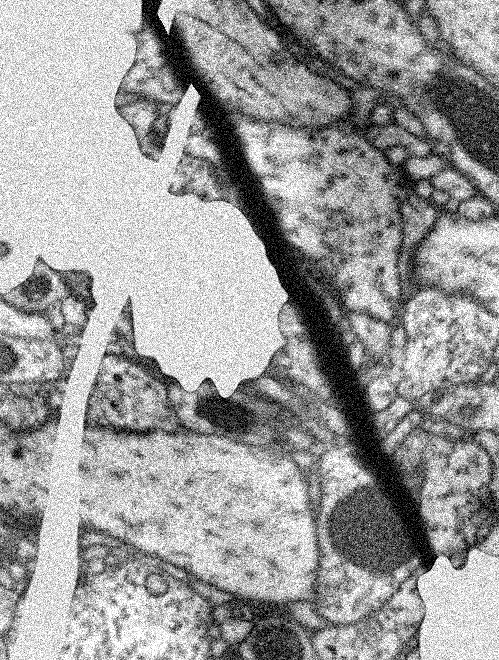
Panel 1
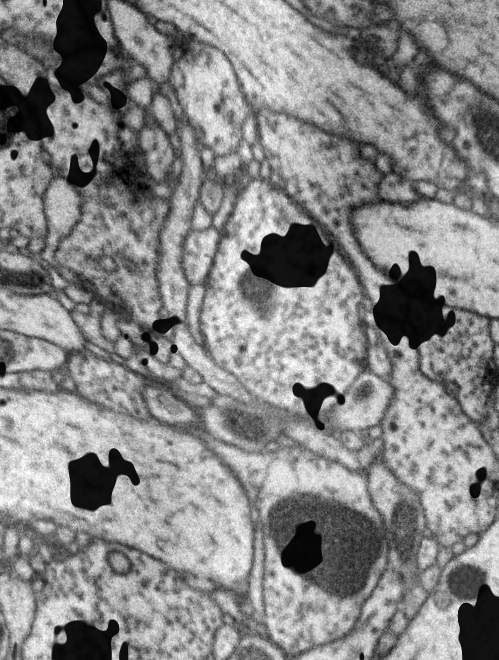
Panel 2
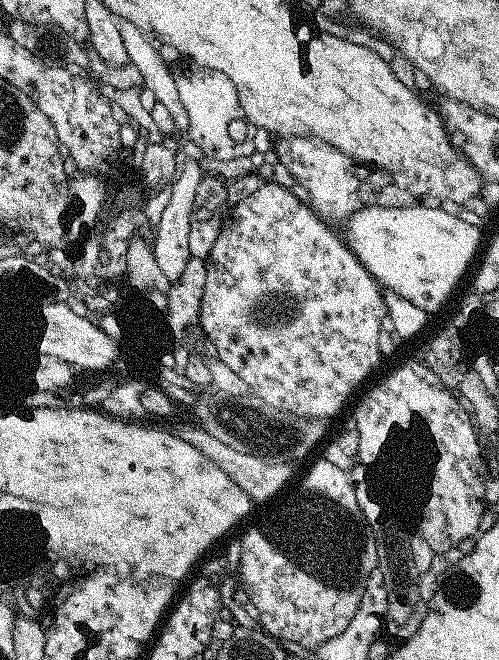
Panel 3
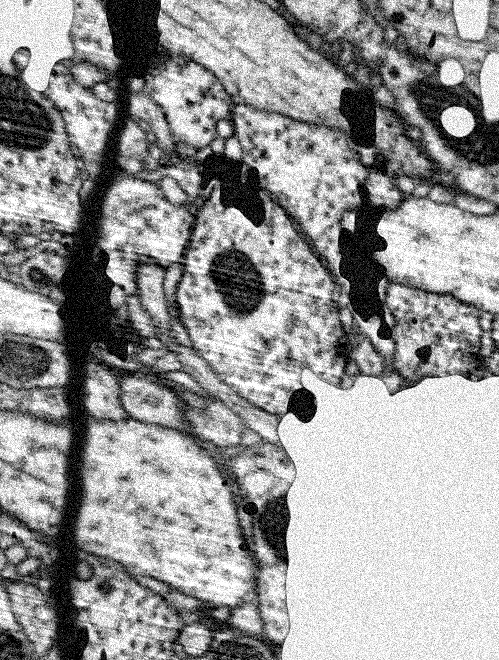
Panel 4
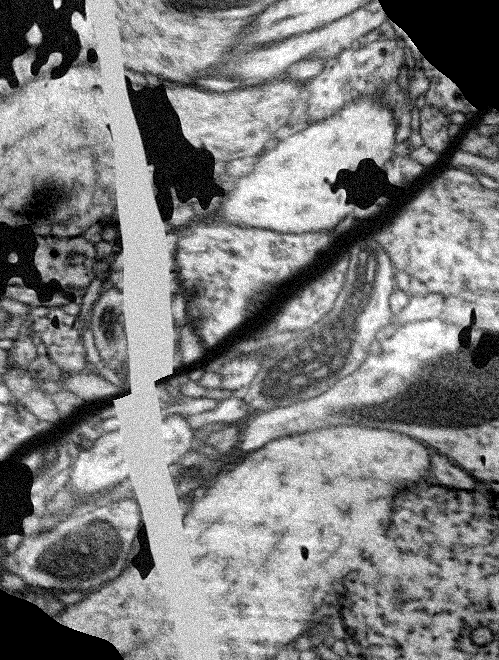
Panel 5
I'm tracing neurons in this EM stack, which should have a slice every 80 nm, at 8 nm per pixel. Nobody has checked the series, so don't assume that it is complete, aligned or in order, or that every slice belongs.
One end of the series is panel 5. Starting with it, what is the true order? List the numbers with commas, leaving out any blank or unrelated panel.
5, 3, 2, 4, 1

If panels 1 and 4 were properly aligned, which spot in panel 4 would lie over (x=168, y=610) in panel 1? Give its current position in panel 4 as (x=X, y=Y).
(x=117, y=613)

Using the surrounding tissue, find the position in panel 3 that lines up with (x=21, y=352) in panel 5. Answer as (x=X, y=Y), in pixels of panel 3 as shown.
(x=123, y=148)

